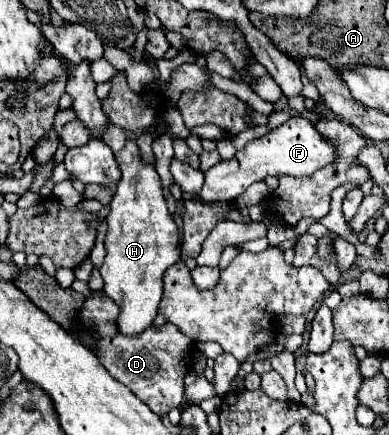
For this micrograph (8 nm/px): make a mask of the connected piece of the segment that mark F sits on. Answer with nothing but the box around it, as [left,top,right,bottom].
[196,117,336,203]

